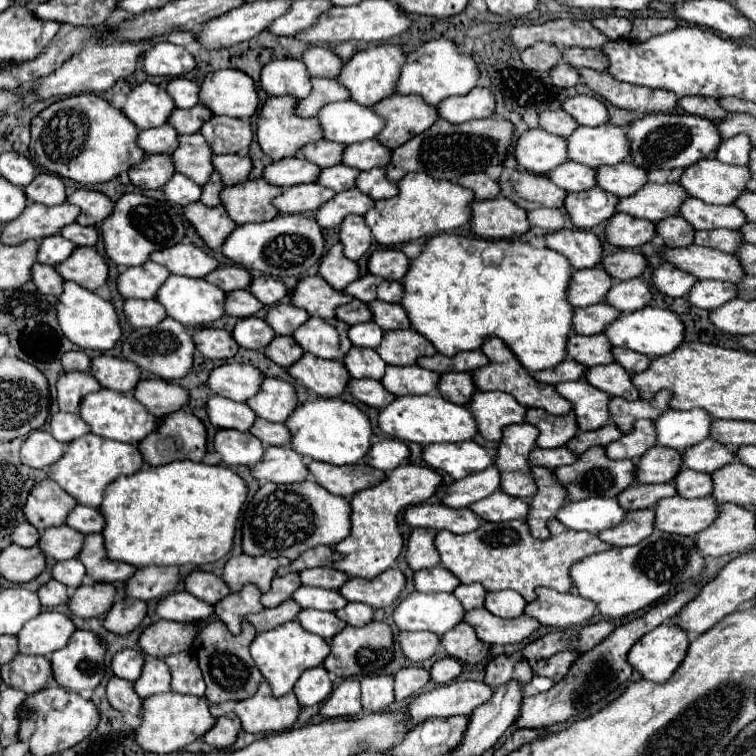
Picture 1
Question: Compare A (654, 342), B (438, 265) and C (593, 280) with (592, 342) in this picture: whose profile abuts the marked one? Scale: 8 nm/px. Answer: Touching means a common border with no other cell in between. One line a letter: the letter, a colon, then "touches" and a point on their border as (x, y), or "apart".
A: touches (607, 339)
B: touches (566, 343)
C: apart

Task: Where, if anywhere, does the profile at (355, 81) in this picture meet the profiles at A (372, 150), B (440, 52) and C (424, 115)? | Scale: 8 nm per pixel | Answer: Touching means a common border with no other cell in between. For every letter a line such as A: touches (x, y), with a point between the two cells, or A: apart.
A: apart
B: touches (399, 72)
C: touches (383, 98)

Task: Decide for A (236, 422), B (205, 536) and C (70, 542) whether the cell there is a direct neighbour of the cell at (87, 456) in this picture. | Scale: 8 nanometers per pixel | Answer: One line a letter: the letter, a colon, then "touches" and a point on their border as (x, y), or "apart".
A: apart
B: touches (115, 479)
C: apart

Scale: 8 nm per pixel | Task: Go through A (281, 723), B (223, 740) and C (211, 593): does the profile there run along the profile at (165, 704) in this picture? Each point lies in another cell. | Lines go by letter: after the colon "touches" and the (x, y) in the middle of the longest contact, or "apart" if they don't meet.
A: touches (209, 712)
B: touches (209, 729)
C: apart

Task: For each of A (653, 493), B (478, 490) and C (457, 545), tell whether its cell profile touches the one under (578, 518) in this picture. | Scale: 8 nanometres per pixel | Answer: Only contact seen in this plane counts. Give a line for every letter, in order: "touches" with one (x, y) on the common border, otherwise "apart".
A: touches (620, 505)
B: apart
C: touches (574, 529)

